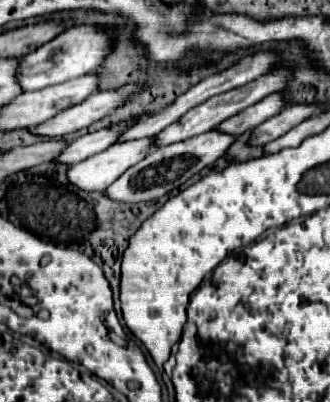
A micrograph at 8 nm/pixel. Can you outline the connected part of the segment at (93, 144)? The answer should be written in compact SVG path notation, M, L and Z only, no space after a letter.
M116 124L108 130L98 130L98 132L92 132L92 134L86 134L86 136L80 136L76 138L72 144L68 144L60 156L54 158L54 162L58 164L66 164L66 166L72 166L72 164L78 164L82 160L86 160L88 156L94 156L106 148L112 146L112 142L122 134L122 130L126 130L126 126L130 124Z

